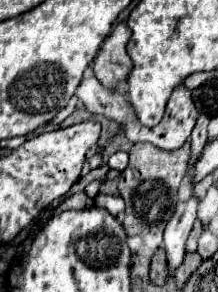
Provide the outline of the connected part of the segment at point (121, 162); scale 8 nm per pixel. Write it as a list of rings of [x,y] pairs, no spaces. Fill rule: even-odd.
[[[118,151],[118,153],[114,153],[114,155],[110,157],[108,165],[110,165],[110,169],[124,171],[124,169],[126,169],[126,165],[128,165],[128,153],[124,153],[124,151]]]

